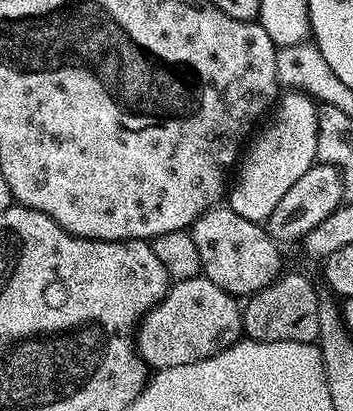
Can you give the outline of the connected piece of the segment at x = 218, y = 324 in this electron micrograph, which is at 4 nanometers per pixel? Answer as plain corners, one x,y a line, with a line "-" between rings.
206,275
176,280
166,295
138,322
136,347
138,357
151,369
184,366
215,356
243,339
242,308
239,301

